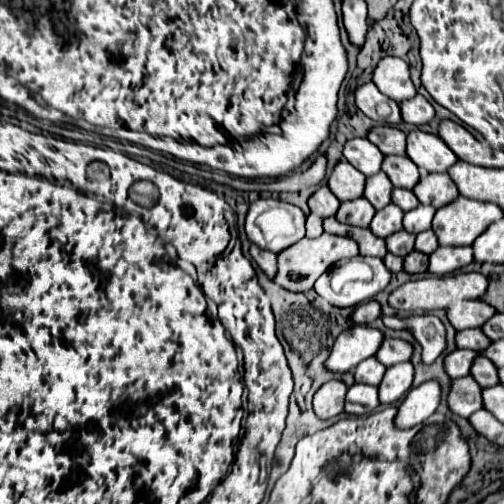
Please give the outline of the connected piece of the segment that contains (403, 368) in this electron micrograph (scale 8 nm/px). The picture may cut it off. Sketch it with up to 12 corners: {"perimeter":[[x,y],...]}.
{"perimeter":[[410,361],[388,367],[380,403],[398,401],[412,387]]}

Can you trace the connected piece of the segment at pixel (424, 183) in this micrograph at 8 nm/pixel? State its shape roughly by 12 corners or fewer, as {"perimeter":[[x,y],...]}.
{"perimeter":[[448,173],[420,177],[412,191],[436,209],[458,197]]}

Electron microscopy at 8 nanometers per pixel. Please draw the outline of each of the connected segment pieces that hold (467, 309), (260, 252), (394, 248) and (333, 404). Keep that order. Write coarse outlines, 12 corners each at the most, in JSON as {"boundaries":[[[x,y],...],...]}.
{"boundaries":[[[480,299],[448,305],[456,331],[480,327],[496,311]],[[250,245],[256,265],[274,277],[276,255],[272,251]],[[402,229],[386,237],[392,255],[414,251],[416,235]],[[328,381],[314,395],[314,413],[320,419],[344,411],[346,385]]]}

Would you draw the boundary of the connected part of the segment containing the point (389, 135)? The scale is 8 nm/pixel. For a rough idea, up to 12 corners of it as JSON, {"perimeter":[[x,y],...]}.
{"perimeter":[[376,125],[368,139],[384,155],[406,153],[406,133]]}

